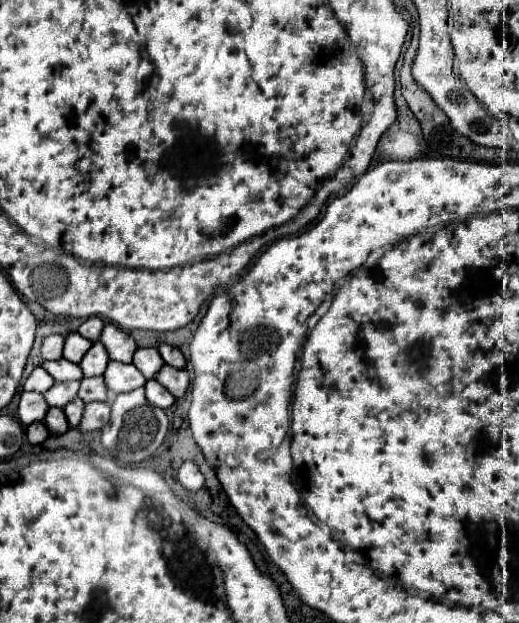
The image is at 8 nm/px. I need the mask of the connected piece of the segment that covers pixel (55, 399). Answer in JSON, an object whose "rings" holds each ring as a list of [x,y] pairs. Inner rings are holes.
{"rings":[[[65,381],[65,383],[55,383],[45,393],[45,399],[51,407],[65,407],[77,397],[77,393],[79,393],[79,381]]]}

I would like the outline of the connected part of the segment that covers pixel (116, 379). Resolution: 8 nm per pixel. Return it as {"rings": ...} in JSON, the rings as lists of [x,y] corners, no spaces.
{"rings":[[[111,361],[107,365],[107,371],[103,373],[103,379],[107,383],[107,389],[111,389],[113,393],[133,391],[137,387],[143,387],[145,381],[147,381],[137,371],[135,365],[125,365],[125,363],[117,363],[117,361]]]}

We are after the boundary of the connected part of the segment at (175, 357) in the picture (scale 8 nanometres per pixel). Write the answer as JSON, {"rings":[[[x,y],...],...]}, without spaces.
{"rings":[[[159,345],[159,353],[163,357],[163,361],[171,367],[177,367],[177,369],[183,369],[185,367],[185,357],[183,353],[177,349],[177,347],[171,347],[171,345]]]}

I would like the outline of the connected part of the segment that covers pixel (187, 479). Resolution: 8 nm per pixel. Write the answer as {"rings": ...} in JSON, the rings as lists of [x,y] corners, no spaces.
{"rings":[[[185,461],[181,467],[179,467],[179,481],[185,489],[189,491],[199,491],[205,483],[205,477],[203,473],[199,471],[199,467],[193,463],[193,461]]]}

